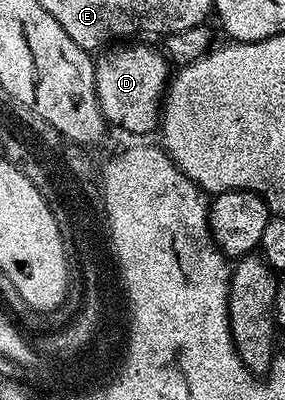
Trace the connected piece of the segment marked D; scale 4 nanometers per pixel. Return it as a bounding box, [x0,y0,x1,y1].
[94,44,172,134]

